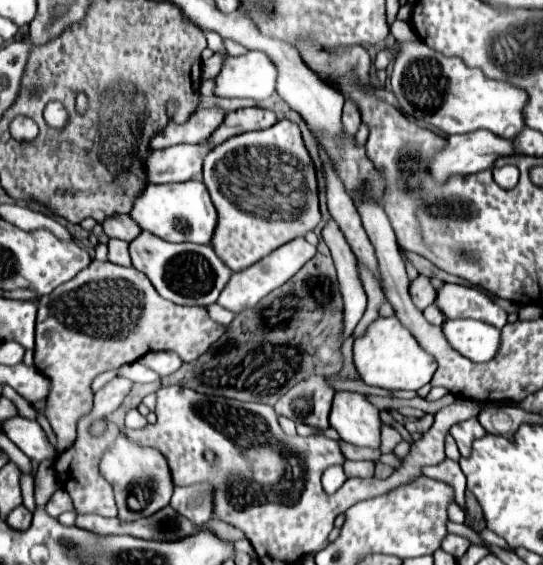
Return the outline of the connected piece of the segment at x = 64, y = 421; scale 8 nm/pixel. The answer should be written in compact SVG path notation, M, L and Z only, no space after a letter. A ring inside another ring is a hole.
M92 261L82 273L72 281L56 287L50 295L38 301L36 319L36 347L34 365L52 381L52 391L46 401L46 417L56 435L56 447L66 451L76 441L76 423L82 415L92 409L92 389L90 383L102 371L116 369L124 363L134 363L150 351L174 351L182 361L196 361L202 353L210 349L226 333L226 325L218 325L210 319L206 307L194 305L184 307L166 301L152 287L148 277L134 267L120 267L110 261Z

